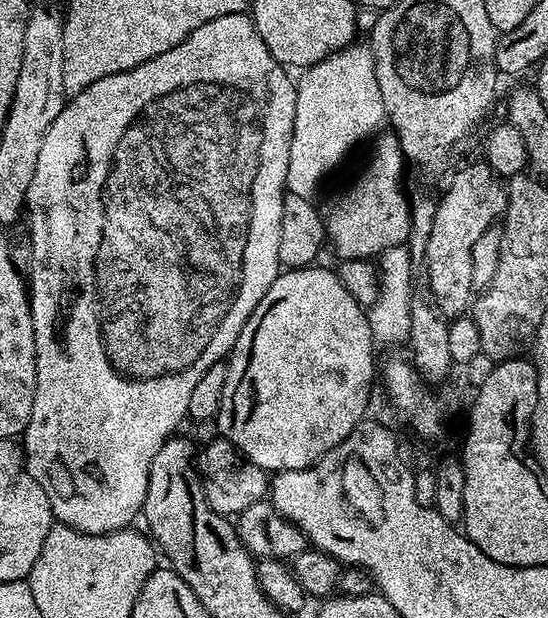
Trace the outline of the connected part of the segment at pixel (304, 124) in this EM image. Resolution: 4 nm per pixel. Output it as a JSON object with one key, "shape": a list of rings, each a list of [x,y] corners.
{"shape":[[[352,43],[339,53],[330,53],[324,61],[319,61],[306,70],[305,75],[300,76],[303,78],[298,78],[286,188],[299,197],[314,198],[315,188],[346,159],[347,152],[358,141],[365,140],[367,136],[370,138],[372,135],[378,134],[381,129],[379,124],[384,124],[385,114],[381,99],[381,87],[377,87],[375,60],[370,48],[366,44],[359,44]]]}

